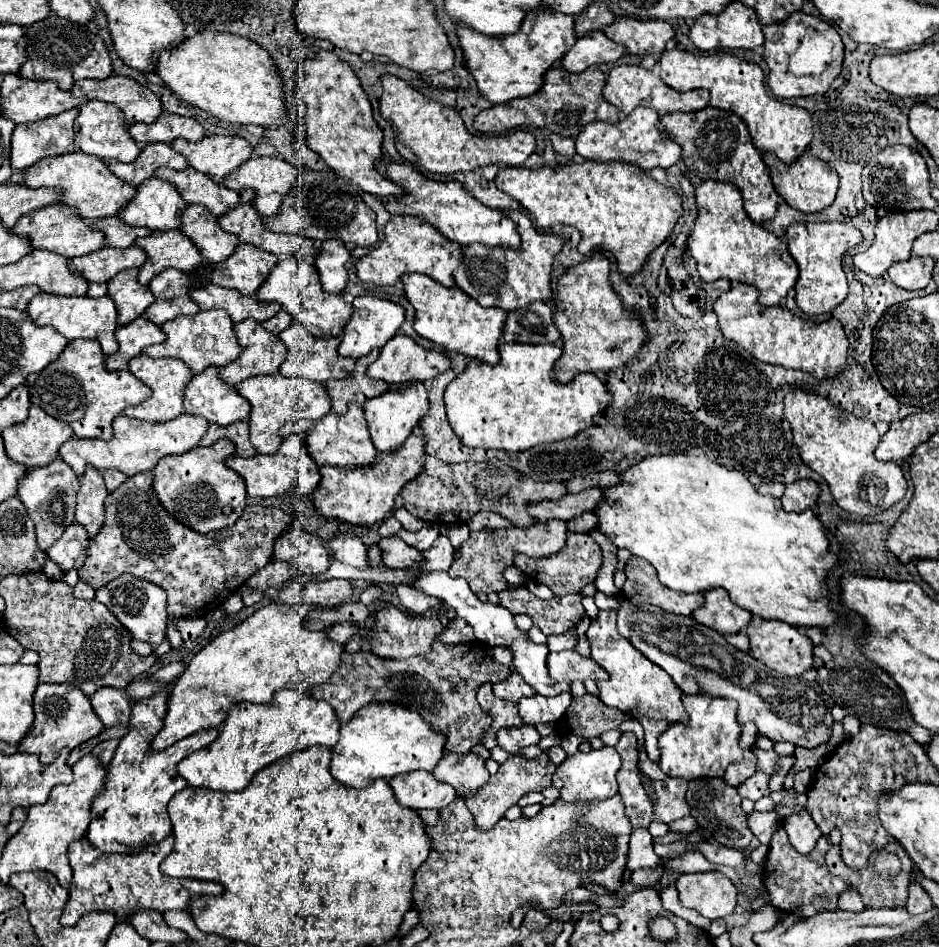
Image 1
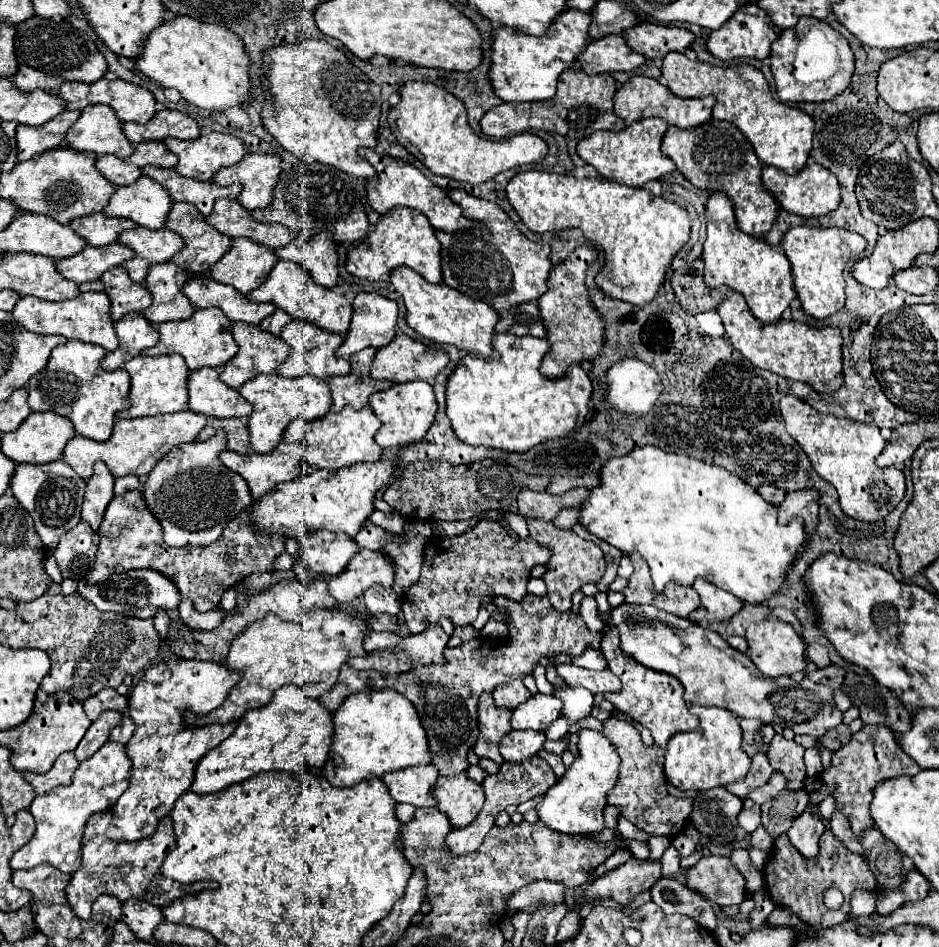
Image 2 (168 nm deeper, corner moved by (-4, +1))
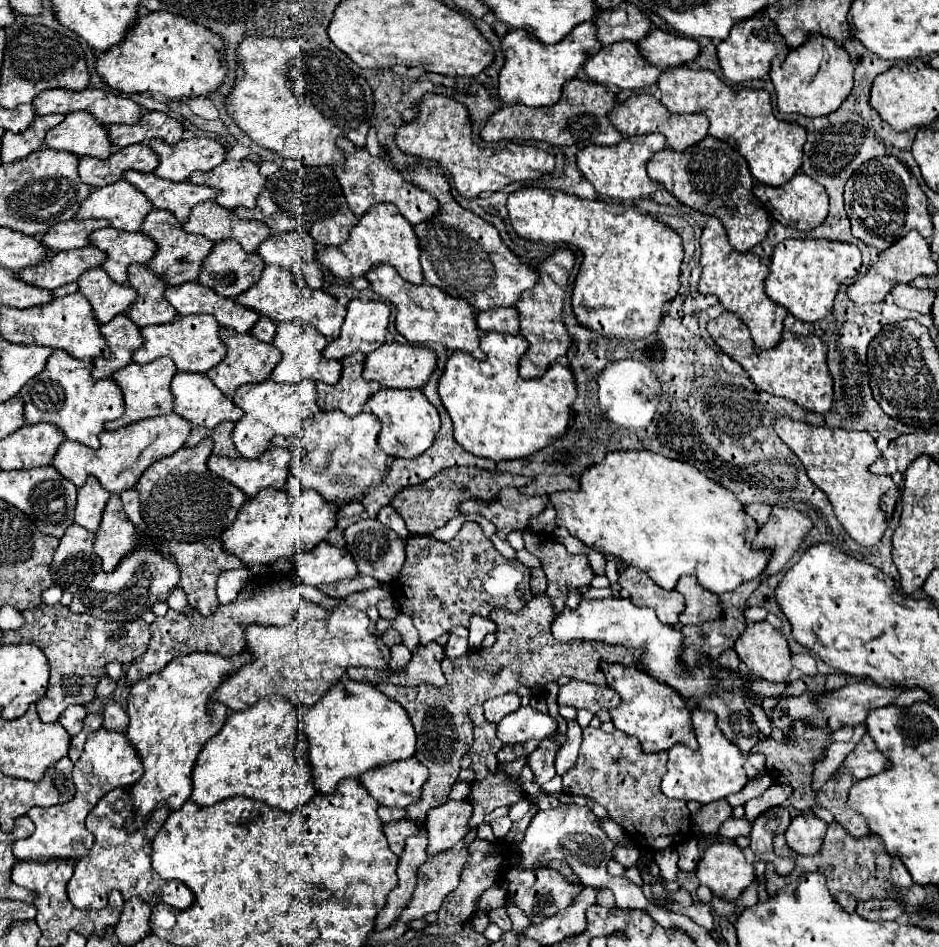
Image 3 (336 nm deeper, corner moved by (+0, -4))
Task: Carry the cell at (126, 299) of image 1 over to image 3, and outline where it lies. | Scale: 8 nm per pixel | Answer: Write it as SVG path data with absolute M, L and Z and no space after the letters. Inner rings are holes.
M92 268L78 280L80 292L90 300L96 320L110 322L116 314L126 314L138 294L130 284L116 284L102 268Z

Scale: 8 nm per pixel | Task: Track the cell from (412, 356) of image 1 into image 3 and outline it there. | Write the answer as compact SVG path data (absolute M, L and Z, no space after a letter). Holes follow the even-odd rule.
M384 342L378 350L366 356L362 378L376 380L384 388L424 388L436 368L436 352L428 346L410 346L400 342Z

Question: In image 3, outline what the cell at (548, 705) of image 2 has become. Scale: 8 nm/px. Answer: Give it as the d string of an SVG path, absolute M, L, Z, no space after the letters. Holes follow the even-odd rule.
M528 706L518 708L516 712L508 714L506 718L502 718L498 722L498 738L504 744L518 744L518 742L526 742L530 738L536 740L544 740L550 734L554 734L558 730L558 722L548 716L542 714L540 710Z

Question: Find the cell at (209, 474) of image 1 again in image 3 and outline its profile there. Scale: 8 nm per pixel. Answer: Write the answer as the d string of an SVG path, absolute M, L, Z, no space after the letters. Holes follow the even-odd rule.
M204 438L194 448L180 448L172 456L154 462L138 480L136 490L140 494L140 512L150 532L166 540L196 542L220 536L238 516L246 504L246 496L240 488L216 476L208 468L214 442Z

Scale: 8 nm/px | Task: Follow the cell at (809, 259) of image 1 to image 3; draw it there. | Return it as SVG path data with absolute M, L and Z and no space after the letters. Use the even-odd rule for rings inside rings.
M786 238L774 248L766 294L802 322L816 322L832 314L836 292L848 276L858 276L862 252L856 244L826 238Z

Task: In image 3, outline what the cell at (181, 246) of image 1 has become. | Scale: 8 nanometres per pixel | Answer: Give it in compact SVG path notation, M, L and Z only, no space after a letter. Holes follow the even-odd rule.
M102 228L90 234L92 244L96 244L102 252L108 254L106 262L102 268L108 272L108 276L116 284L126 284L128 282L128 266L138 262L138 264L148 264L158 246L154 240L150 240L142 232L122 232L116 228Z

